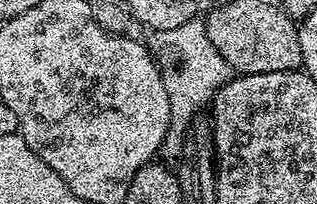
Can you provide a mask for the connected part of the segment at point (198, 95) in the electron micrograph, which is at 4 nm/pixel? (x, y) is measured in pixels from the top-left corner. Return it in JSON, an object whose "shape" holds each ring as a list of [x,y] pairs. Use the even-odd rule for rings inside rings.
{"shape":[[[203,18],[189,19],[176,29],[153,32],[150,38],[152,38],[152,41],[150,40],[151,48],[155,52],[164,51],[167,48],[178,48],[178,53],[182,56],[183,65],[172,73],[167,72],[164,77],[170,123],[165,141],[162,142],[160,155],[167,164],[172,165],[183,158],[186,138],[195,117],[199,114],[198,109],[202,105],[204,107],[213,98],[215,92],[226,84],[227,80],[232,77],[232,72],[227,61],[220,56],[216,47],[208,39]]]}

